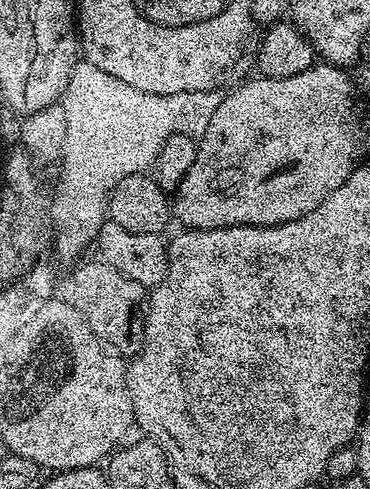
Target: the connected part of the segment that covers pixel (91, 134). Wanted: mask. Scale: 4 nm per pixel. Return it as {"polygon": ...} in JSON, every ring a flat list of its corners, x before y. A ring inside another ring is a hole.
{"polygon":[[78,62,74,65,74,72,70,75,70,81,66,87,66,91,60,101,62,108,65,114,65,121,67,122,67,136,66,141,68,146,66,148,66,160,69,163,66,163,65,169,65,179,61,179,59,182,61,186,61,197,59,202,57,202,57,217,59,218,59,224,56,229,56,243,58,249,65,249,66,252,70,253,72,257,77,257,79,251,86,243,93,241,98,235,99,228,102,227,104,223,104,217,108,212,108,193,112,187,112,182,117,182,124,179,126,176,131,176,137,172,146,172,147,169,155,163,155,160,158,159,158,154,162,148,162,144,165,143,166,139,176,129,179,127,178,124,178,111,181,110,182,104,181,99,178,96,156,96,152,92,142,92,136,86,132,86,128,82,124,82,120,78,116,78,112,74,108,74,104,70,93,67,92,64,88,62]]}

